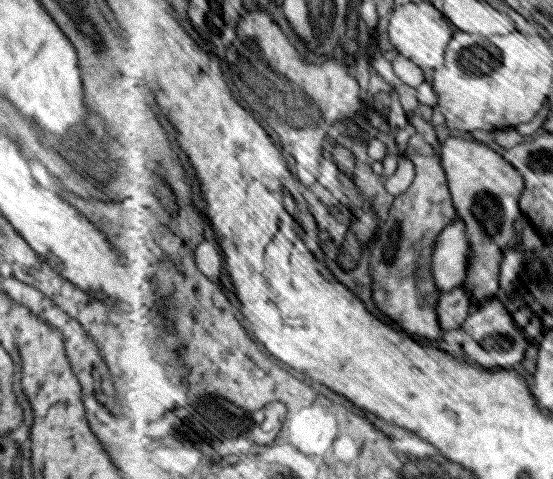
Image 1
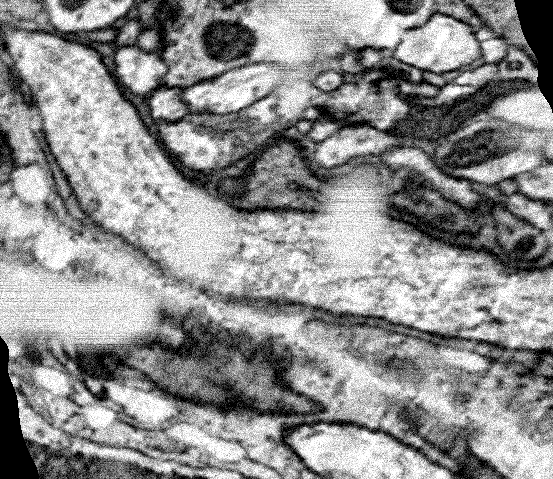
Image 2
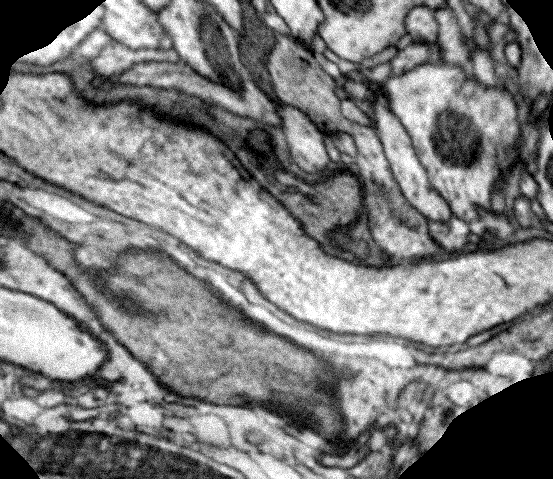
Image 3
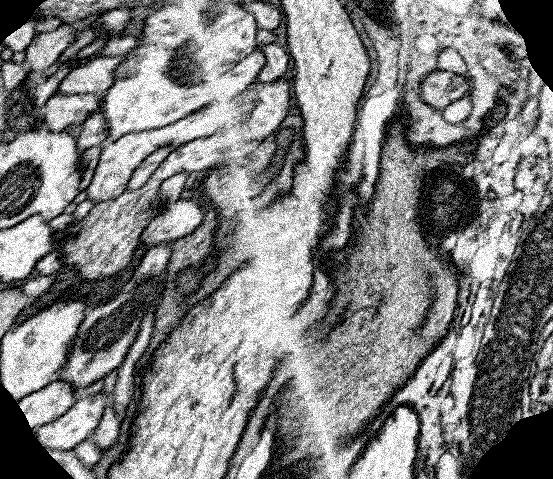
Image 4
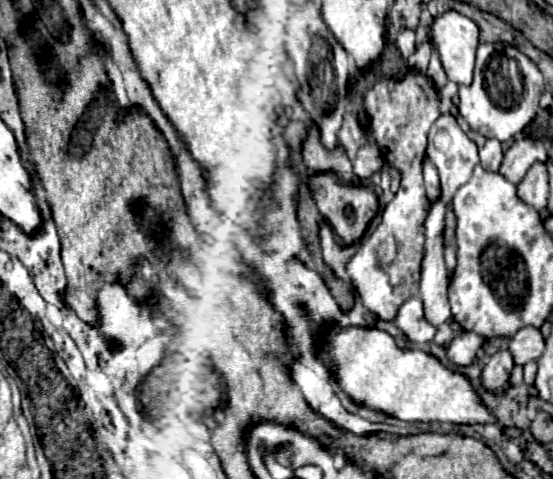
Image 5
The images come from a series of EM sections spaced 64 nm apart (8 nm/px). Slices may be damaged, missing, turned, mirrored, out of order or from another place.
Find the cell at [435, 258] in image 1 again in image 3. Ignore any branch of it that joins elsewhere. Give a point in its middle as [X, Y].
[404, 164]

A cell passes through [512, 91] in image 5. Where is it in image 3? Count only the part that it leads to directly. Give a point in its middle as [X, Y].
[362, 17]

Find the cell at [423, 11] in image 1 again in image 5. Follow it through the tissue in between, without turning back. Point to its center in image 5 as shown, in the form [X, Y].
[457, 36]

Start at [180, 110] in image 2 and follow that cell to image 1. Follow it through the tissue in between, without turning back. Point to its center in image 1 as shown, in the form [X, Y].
[453, 309]

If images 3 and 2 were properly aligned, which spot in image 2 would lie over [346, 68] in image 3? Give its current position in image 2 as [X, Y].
[349, 48]

